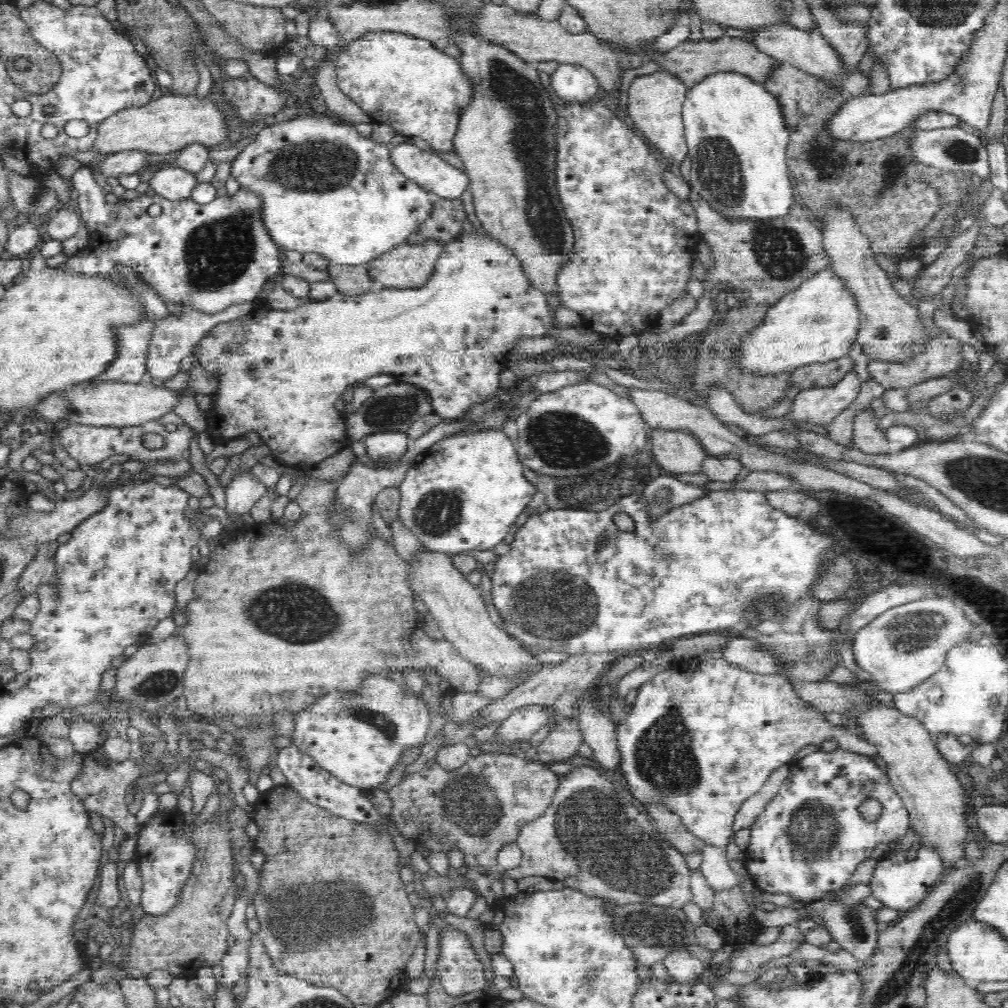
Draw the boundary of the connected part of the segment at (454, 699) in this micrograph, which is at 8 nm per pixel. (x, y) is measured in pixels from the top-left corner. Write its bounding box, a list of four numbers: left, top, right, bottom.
[440,692,493,721]

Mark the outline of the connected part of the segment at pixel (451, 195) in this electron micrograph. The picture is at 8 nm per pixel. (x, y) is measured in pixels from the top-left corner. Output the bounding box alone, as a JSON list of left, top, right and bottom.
[391,141,470,199]

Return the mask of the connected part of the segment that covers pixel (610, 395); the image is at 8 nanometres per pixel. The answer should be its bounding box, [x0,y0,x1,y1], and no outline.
[515,381,649,478]

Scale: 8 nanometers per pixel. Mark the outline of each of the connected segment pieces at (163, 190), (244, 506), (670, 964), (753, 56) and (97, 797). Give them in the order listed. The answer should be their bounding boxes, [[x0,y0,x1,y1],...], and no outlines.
[[149,165,196,201],[225,472,272,518],[662,950,708,983],[652,35,780,88],[70,756,145,837]]

